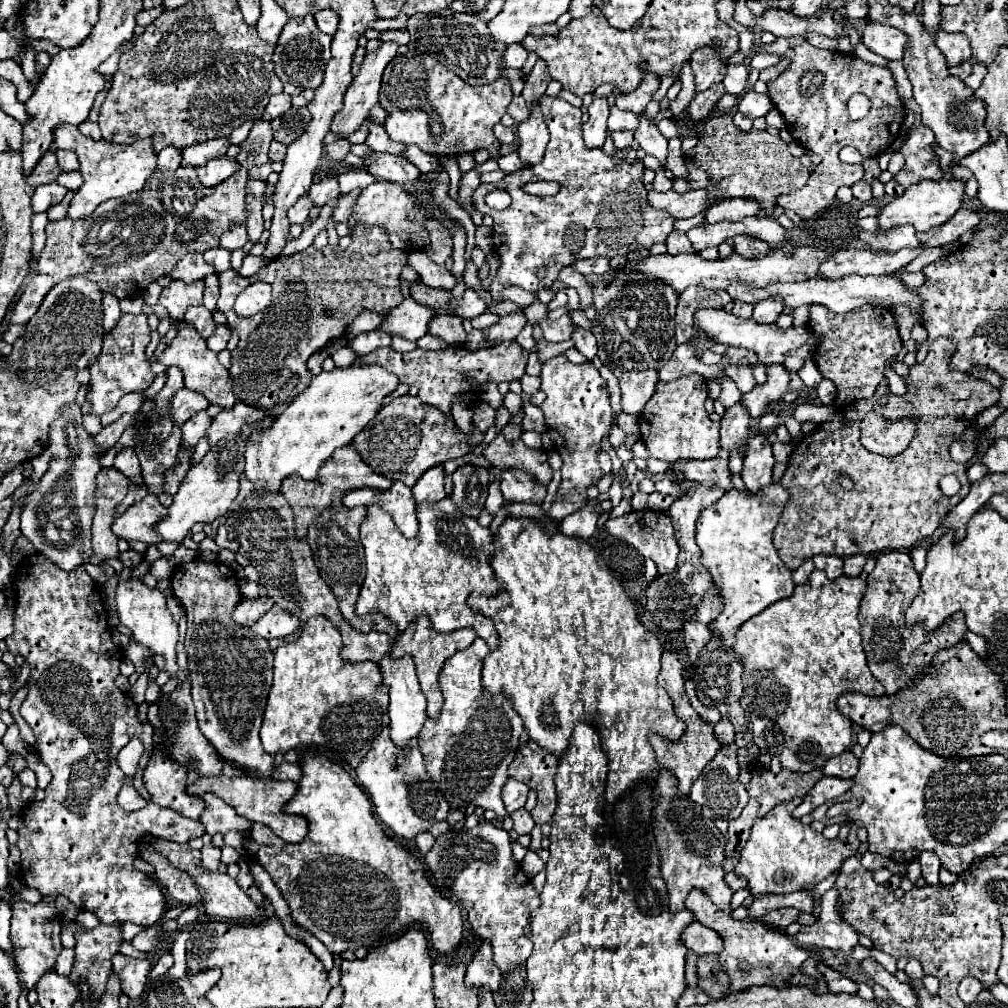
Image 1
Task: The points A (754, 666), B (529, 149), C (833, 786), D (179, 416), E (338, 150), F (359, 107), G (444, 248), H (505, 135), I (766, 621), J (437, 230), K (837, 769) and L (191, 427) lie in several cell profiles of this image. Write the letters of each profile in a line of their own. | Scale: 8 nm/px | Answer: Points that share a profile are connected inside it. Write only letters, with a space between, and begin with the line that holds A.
A I
B
C
D
E
F
G J
H
K
L

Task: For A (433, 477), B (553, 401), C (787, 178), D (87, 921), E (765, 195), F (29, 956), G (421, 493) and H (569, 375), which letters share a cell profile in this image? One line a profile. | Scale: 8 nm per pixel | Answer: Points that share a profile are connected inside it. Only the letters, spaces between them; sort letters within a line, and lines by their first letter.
A G
B H
C E
D
F

